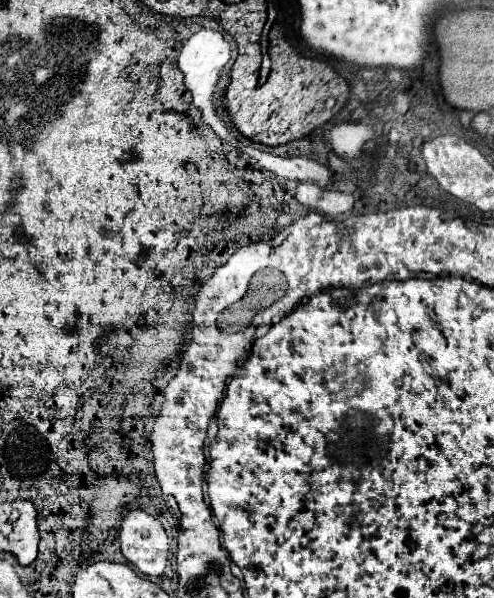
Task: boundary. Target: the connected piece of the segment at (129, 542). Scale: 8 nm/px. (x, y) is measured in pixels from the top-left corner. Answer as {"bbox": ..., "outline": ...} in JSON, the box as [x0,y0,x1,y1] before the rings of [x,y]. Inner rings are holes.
{"bbox":[121,509,167,577],"outline":[[[133,509],[121,523],[121,553],[143,575],[159,577],[167,565],[167,533],[163,525],[141,509]]]}

